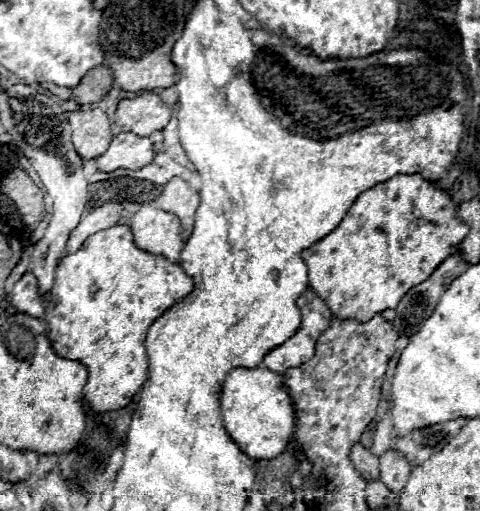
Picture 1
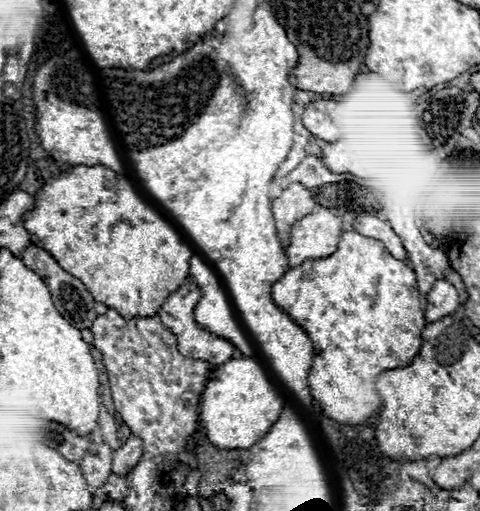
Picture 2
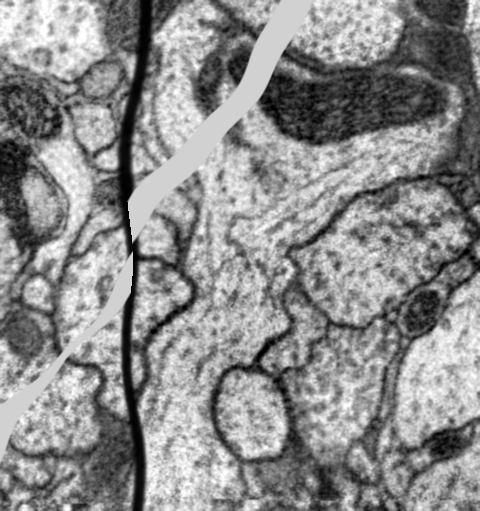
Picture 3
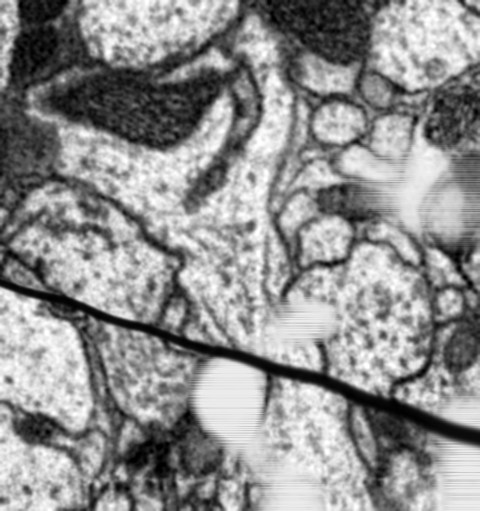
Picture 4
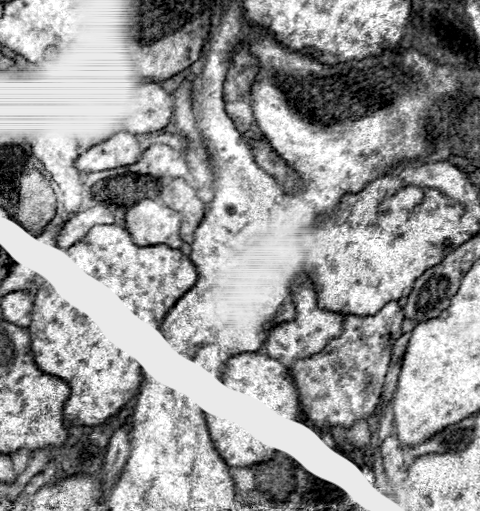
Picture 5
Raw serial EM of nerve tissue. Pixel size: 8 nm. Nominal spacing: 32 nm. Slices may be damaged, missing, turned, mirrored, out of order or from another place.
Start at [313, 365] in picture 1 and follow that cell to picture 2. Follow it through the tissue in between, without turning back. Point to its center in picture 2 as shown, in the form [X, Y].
[155, 391]

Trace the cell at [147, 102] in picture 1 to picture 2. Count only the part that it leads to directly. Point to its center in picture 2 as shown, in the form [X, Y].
[328, 121]

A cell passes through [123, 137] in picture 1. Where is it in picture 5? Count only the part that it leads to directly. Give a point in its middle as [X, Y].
[122, 150]

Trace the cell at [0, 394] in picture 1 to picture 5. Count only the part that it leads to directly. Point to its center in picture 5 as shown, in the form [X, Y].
[12, 404]

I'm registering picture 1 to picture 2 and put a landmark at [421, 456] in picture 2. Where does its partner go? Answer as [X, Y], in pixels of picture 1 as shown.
[40, 447]

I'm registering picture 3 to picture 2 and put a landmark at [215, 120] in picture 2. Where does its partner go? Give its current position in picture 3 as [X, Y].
[250, 118]

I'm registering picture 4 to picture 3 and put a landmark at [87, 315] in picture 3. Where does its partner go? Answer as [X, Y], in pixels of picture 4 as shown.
[399, 328]

